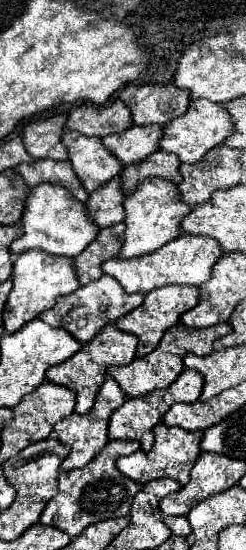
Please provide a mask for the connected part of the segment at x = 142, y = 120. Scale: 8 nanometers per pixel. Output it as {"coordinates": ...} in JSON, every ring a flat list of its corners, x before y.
{"coordinates":[[127,85,119,99,131,111,133,125,167,123,189,107,189,91,175,85]]}

